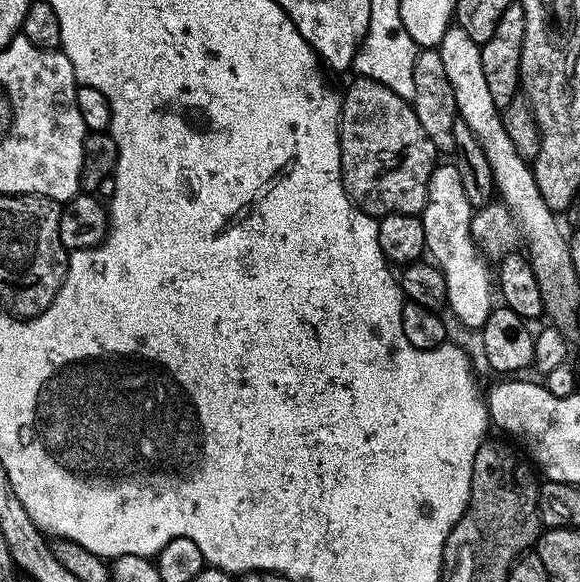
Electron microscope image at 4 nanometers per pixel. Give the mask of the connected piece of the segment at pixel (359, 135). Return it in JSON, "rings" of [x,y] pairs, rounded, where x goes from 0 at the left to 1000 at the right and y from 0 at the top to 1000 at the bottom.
{"rings":[[[612,134],[612,143],[588,165],[590,196],[583,208],[583,241],[586,241],[586,284],[590,316],[597,337],[610,352],[634,369],[721,369],[733,356],[740,306],[759,273],[745,249],[724,201],[717,201],[709,172],[693,170],[676,153],[640,136]]]}

